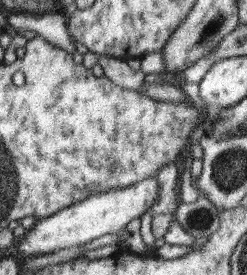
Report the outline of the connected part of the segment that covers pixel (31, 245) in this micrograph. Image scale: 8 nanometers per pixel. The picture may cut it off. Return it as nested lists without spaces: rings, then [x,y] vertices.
[[[157,178],[138,182],[128,189],[110,190],[104,193],[94,194],[84,201],[76,202],[67,209],[59,210],[51,217],[36,220],[32,229],[28,229],[24,238],[16,243],[16,252],[20,256],[43,255],[56,253],[62,248],[72,248],[72,246],[83,246],[86,242],[94,240],[104,234],[121,232],[127,224],[134,218],[140,218],[148,207],[154,205],[156,197],[160,191]]]

